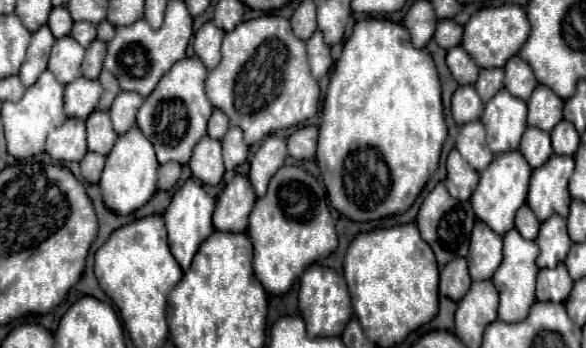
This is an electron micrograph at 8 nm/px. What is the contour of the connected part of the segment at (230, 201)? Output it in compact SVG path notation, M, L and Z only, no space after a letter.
M235 175L217 197L213 225L217 231L245 231L255 203L255 191L245 175Z

